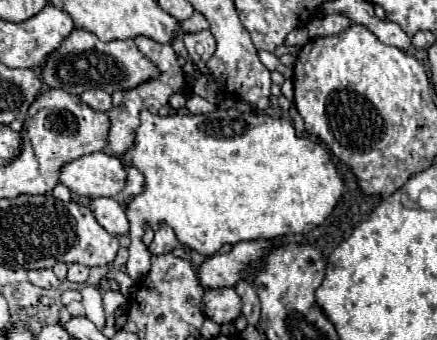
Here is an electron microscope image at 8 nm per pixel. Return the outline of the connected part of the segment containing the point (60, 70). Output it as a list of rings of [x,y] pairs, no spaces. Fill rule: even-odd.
[[[75,29],[63,45],[49,55],[43,67],[43,81],[53,89],[63,89],[71,95],[81,95],[87,89],[103,89],[107,93],[115,93],[119,89],[129,91],[143,81],[159,79],[159,75],[159,67],[137,49],[133,39],[103,43],[97,35],[83,29]]]

